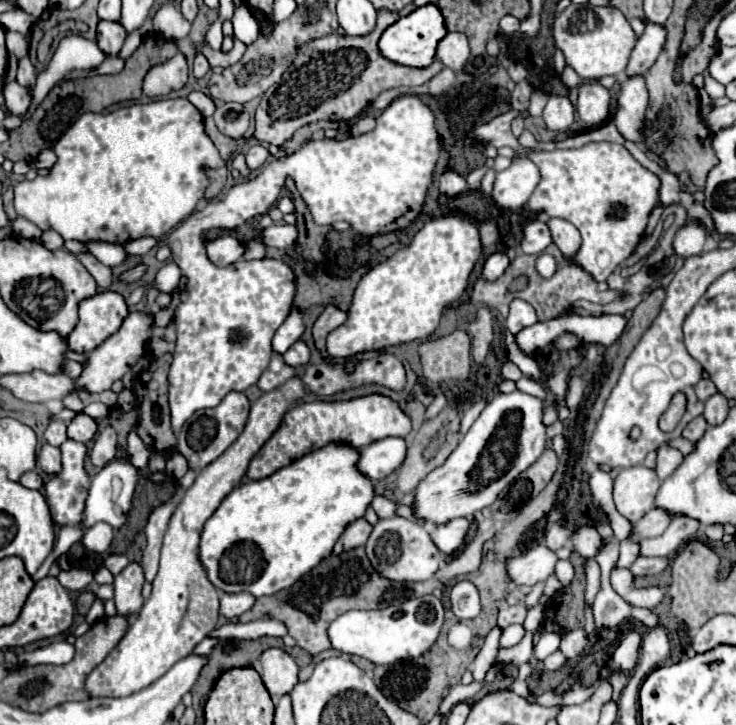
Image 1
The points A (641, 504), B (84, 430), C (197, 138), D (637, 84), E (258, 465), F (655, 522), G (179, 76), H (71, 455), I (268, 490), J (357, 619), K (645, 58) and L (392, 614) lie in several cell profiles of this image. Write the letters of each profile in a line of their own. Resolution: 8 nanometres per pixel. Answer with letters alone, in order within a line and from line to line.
A
B
C
D
E
F
G
H
I
J L
K

